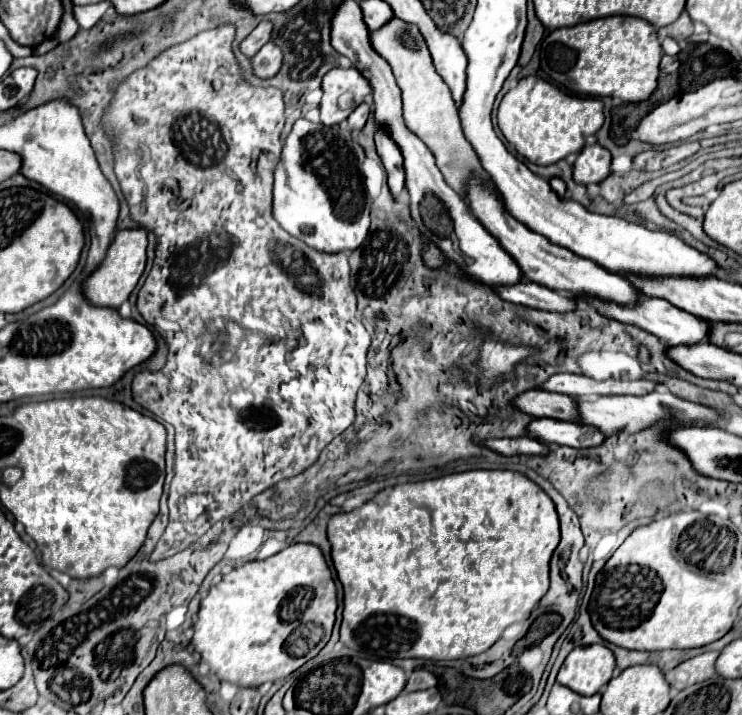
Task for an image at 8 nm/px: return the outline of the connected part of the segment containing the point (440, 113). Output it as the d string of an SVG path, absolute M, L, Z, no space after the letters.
M393 17L389 23L385 23L385 27L371 31L369 43L391 65L397 85L403 91L403 117L405 117L407 127L419 139L425 139L425 145L433 151L437 159L437 167L445 175L445 181L459 195L463 195L463 199L467 199L465 189L463 189L467 175L477 173L479 177L485 177L487 181L489 181L489 175L485 175L473 147L467 143L461 131L461 123L459 123L459 115L457 115L457 107L453 103L451 91L449 87L445 87L445 81L437 75L431 55L427 51L425 39L419 33L417 25L411 25Z

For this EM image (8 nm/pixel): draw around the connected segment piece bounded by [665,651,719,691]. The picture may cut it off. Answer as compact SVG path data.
M709 651L703 655L697 655L689 661L683 661L681 665L677 665L675 669L665 673L665 679L669 681L669 685L677 691L701 683L705 679L711 679L715 675L715 661L717 661L719 651Z

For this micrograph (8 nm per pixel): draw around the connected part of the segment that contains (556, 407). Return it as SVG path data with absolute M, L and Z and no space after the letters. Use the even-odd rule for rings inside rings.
M531 389L517 395L511 405L521 413L531 415L533 419L549 417L549 419L559 419L559 421L577 421L575 401L561 393Z

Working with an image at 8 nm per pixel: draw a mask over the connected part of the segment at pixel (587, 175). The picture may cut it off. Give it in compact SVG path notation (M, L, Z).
M599 143L585 145L573 165L573 179L581 185L601 183L609 175L609 165L611 153L605 147Z

